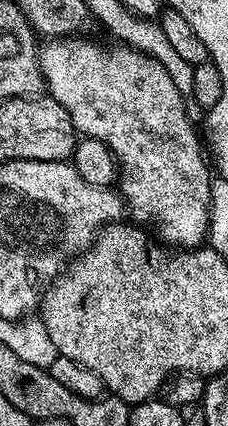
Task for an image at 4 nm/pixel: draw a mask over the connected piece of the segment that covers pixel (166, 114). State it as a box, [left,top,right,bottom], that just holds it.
[40,35,211,251]

